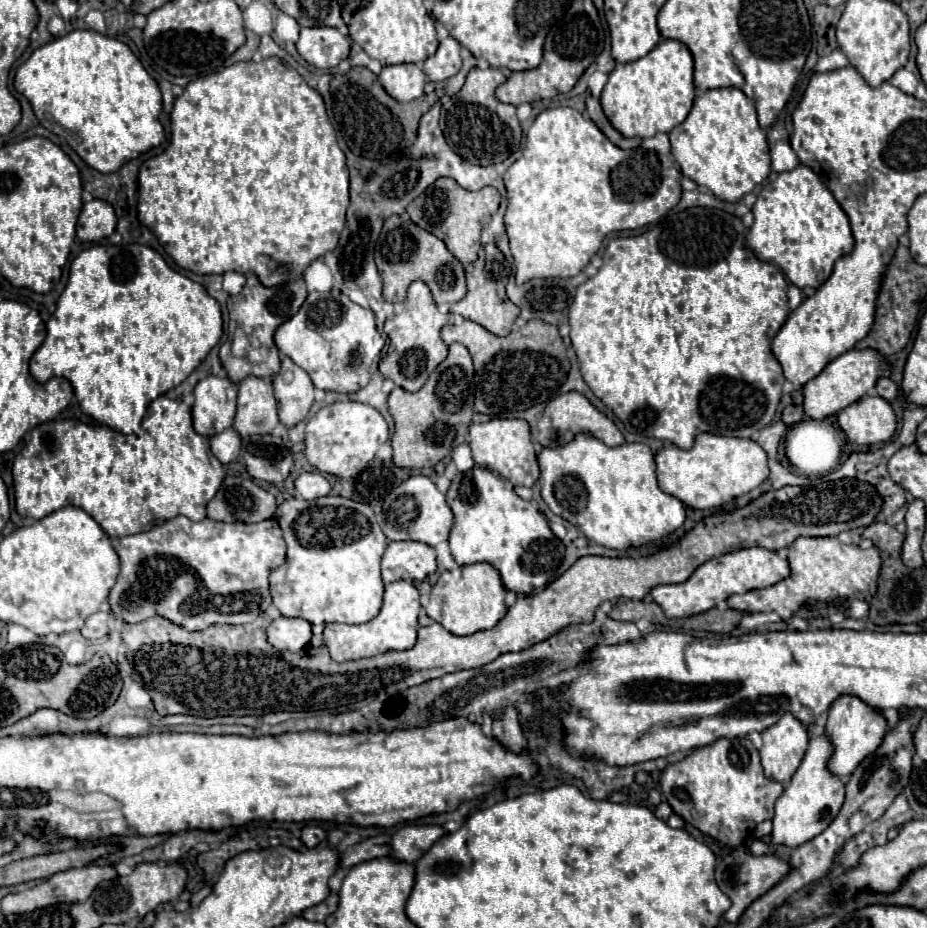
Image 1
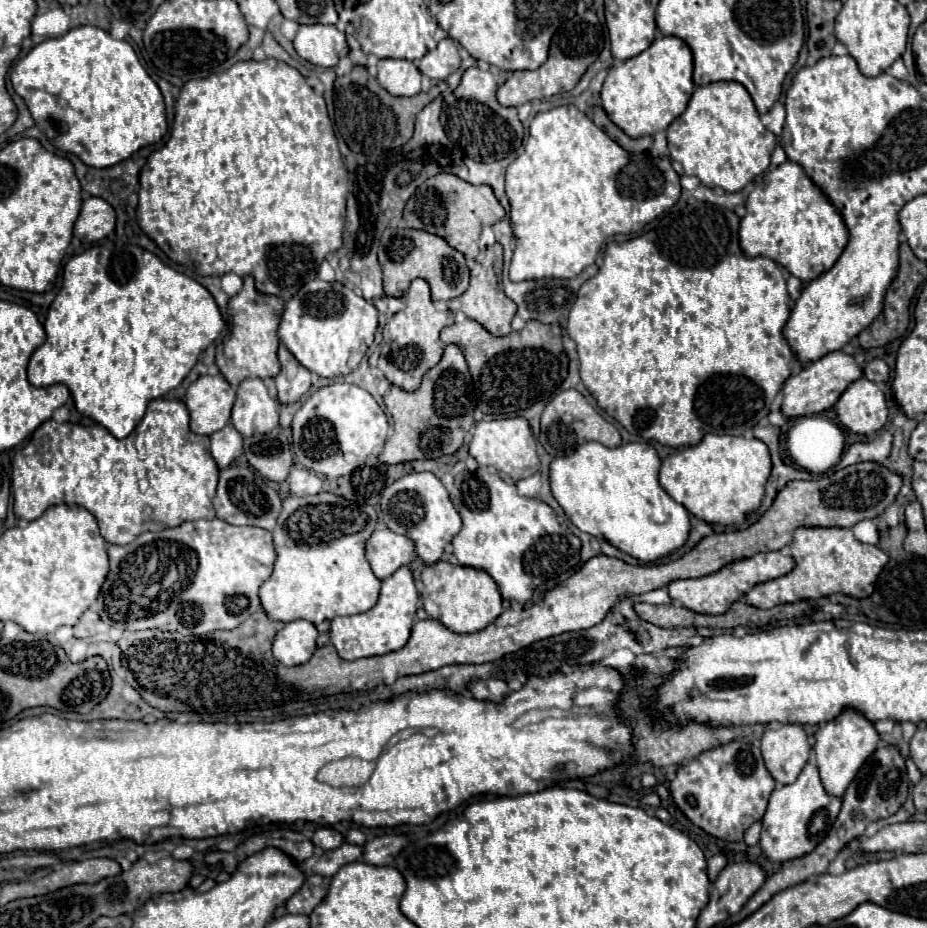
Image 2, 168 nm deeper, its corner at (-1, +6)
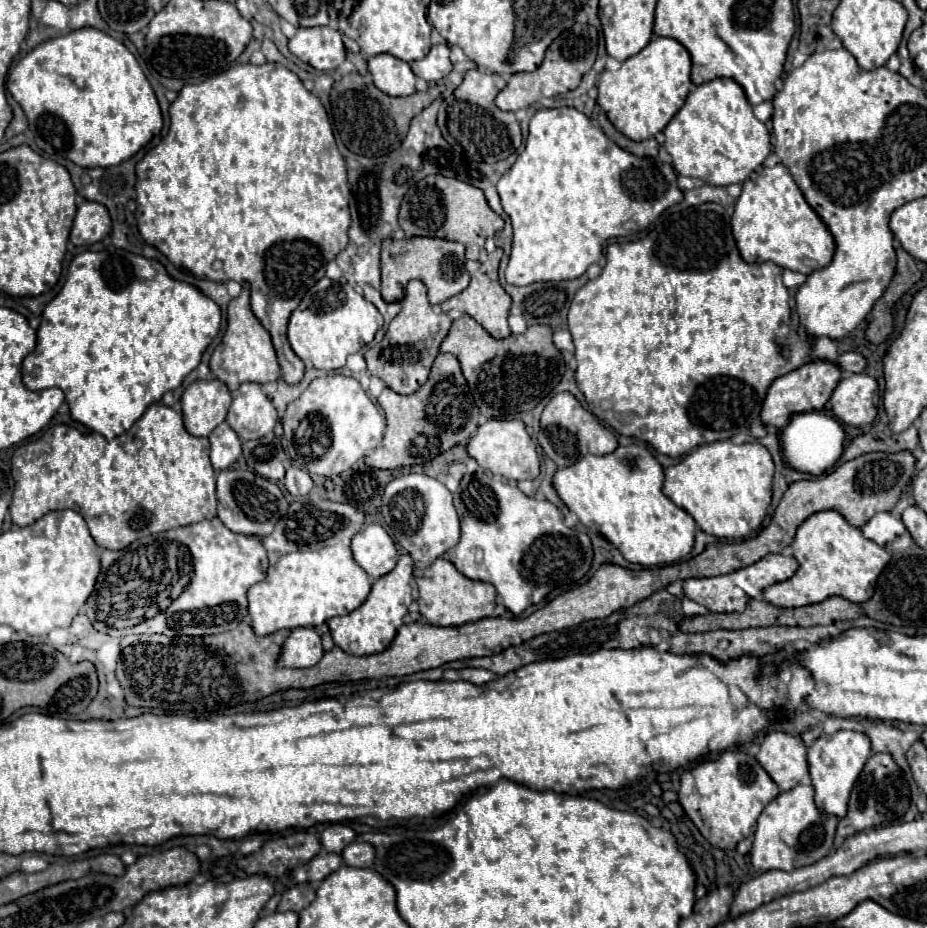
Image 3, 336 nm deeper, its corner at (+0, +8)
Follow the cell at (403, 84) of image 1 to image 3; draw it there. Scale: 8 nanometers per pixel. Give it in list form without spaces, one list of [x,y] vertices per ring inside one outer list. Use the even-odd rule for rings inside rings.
[[[378,54],[368,60],[368,72],[372,74],[374,86],[388,96],[410,96],[416,92],[416,76],[408,62],[402,62],[390,54]]]

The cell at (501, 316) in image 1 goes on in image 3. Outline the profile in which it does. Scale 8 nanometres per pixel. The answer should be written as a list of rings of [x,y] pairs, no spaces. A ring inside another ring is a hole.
[[[488,258],[486,262],[482,262],[482,266],[472,274],[472,280],[468,284],[466,290],[462,290],[460,294],[448,298],[442,304],[442,310],[448,312],[452,308],[472,316],[476,322],[480,322],[484,326],[484,330],[494,336],[494,338],[508,338],[510,336],[510,328],[508,328],[508,312],[510,312],[510,304],[512,300],[508,298],[508,294],[504,292],[504,288],[498,282],[498,266],[496,266],[496,258]]]

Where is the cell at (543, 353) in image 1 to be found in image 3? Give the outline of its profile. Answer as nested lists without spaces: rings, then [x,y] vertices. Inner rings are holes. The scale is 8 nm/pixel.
[[[464,314],[452,322],[440,352],[448,352],[458,358],[470,394],[486,418],[502,418],[532,410],[564,376],[564,358],[552,342],[550,326],[530,326],[524,334],[512,334],[510,338],[496,340],[474,318]]]

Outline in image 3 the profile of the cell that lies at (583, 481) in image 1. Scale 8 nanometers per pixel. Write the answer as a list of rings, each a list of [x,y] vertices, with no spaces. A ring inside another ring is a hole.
[[[618,446],[606,456],[584,456],[570,468],[562,468],[554,474],[554,488],[564,504],[578,516],[584,526],[596,526],[598,532],[616,548],[620,554],[634,564],[642,566],[664,566],[688,556],[694,548],[696,522],[694,518],[678,508],[670,498],[662,494],[664,470],[658,460],[644,446]]]

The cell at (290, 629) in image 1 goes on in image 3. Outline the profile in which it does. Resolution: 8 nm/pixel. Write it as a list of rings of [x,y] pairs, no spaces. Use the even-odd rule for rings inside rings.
[[[294,628],[282,646],[278,666],[310,668],[324,656],[322,640],[314,628]]]

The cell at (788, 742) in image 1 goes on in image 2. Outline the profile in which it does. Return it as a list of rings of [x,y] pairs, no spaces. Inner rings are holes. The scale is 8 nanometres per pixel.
[[[781,724],[767,728],[761,738],[761,752],[767,770],[779,784],[797,780],[801,768],[809,760],[811,746],[801,724]]]

